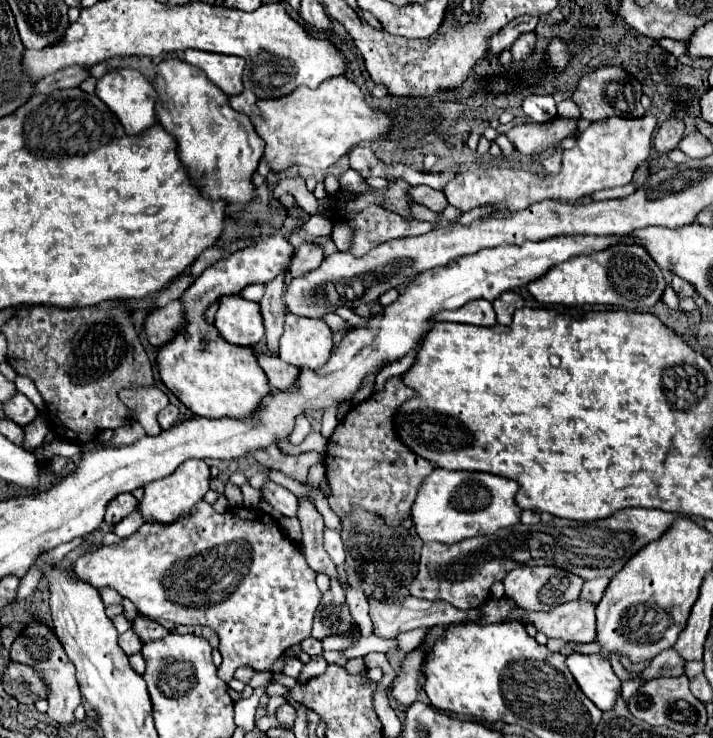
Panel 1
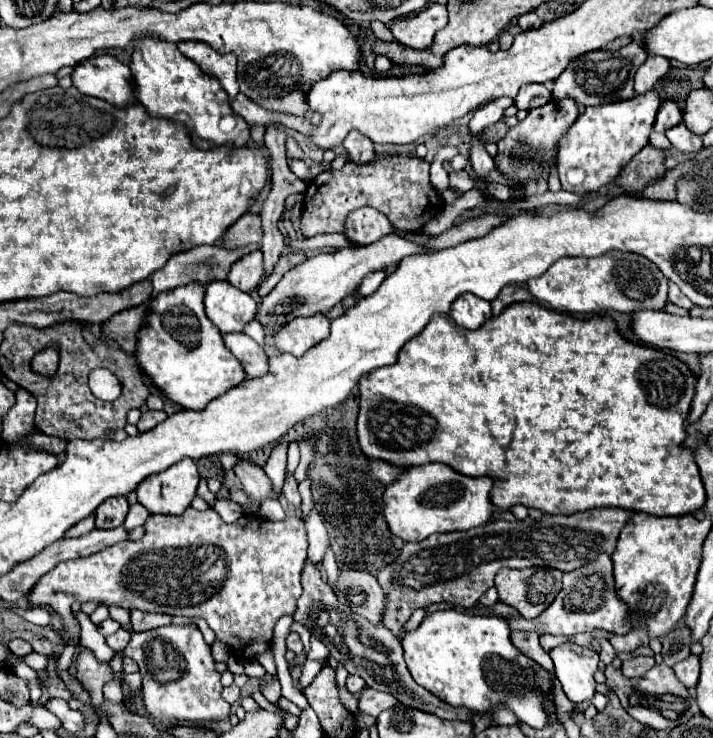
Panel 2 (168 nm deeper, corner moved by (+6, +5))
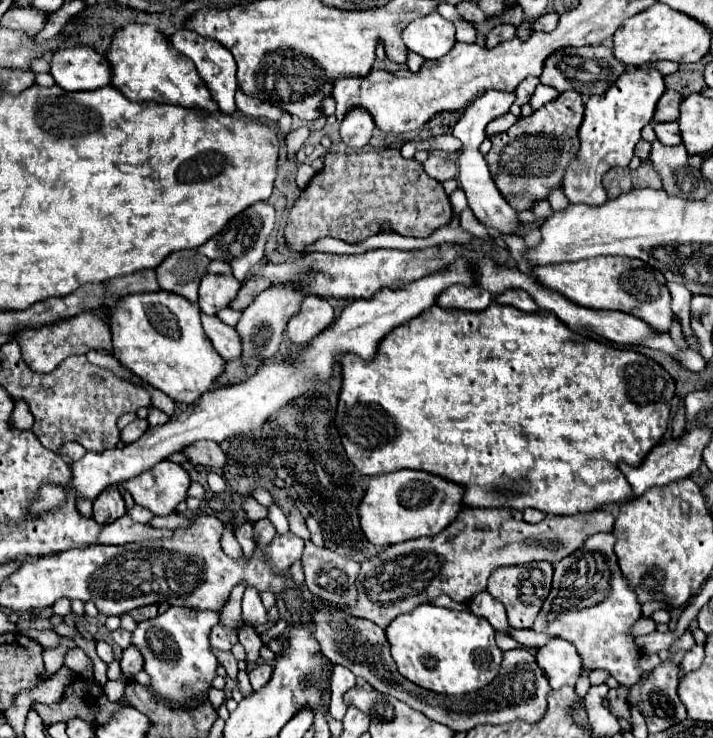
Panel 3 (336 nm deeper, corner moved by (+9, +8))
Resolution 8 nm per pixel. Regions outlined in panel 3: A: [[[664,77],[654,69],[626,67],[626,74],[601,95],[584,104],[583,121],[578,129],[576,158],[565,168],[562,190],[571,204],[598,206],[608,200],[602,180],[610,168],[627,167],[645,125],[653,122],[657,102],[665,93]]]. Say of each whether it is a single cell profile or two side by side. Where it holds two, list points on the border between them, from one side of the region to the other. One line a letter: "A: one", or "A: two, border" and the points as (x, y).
A: one

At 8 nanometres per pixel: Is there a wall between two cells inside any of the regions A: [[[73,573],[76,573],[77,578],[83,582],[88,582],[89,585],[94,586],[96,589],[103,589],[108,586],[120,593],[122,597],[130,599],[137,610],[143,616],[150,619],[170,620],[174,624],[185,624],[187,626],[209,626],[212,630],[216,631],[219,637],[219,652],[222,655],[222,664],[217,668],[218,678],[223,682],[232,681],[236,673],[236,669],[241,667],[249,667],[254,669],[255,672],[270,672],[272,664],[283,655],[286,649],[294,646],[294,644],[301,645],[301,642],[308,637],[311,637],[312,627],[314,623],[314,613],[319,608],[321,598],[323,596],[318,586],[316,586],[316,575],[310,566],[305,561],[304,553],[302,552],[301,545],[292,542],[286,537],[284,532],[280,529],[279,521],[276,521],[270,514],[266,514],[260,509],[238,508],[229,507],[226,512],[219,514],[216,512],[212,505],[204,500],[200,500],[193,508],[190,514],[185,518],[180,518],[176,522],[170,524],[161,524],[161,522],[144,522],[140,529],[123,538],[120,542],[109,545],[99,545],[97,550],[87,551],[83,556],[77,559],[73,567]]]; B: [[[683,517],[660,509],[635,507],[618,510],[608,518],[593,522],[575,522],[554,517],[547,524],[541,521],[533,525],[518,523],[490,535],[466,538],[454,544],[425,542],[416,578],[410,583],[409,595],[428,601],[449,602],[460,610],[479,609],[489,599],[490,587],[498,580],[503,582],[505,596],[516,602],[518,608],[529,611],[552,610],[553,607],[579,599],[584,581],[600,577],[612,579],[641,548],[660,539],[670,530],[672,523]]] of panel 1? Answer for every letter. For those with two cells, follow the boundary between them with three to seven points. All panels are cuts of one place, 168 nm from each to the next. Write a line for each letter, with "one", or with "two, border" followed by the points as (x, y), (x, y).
A: one
B: two, border (502, 580), (512, 568), (519, 564), (556, 565), (579, 575), (585, 580)

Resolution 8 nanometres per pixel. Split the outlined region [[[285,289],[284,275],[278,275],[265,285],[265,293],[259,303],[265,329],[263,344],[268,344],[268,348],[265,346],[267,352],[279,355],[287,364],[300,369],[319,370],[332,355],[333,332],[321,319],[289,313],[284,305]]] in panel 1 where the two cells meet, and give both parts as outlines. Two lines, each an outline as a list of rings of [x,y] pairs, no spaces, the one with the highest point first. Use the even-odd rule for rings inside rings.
[[[278,275],[265,285],[265,293],[259,303],[265,329],[263,344],[268,344],[268,348],[265,348],[273,355],[279,355],[279,340],[283,334],[285,318],[289,314],[284,305],[285,289],[284,275]]]
[[[289,313],[279,340],[279,357],[300,369],[319,370],[332,355],[332,336],[321,319]]]

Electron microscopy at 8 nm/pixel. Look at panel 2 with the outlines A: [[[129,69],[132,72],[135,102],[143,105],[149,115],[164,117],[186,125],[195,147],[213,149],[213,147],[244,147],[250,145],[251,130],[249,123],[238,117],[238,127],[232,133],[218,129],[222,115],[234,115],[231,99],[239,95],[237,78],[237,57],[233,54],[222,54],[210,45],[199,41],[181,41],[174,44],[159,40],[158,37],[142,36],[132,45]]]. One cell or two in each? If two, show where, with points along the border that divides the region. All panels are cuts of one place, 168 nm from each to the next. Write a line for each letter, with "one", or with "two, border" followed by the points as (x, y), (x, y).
A: two, border (177, 44), (177, 48), (184, 55), (221, 84), (230, 100)

